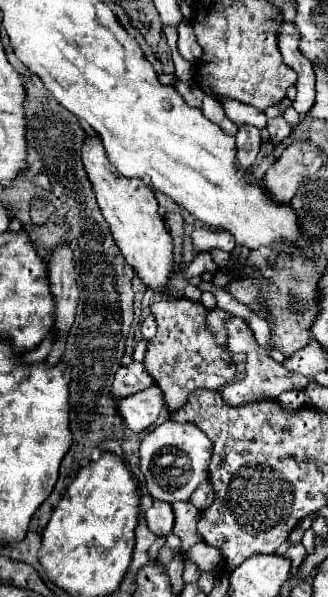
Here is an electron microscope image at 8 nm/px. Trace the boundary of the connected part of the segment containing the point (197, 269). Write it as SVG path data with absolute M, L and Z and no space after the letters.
M198 254L194 258L194 262L188 266L188 270L184 272L184 276L192 278L192 276L200 276L204 272L210 272L210 274L216 274L218 272L218 266L216 266L216 262L212 260L210 254Z

